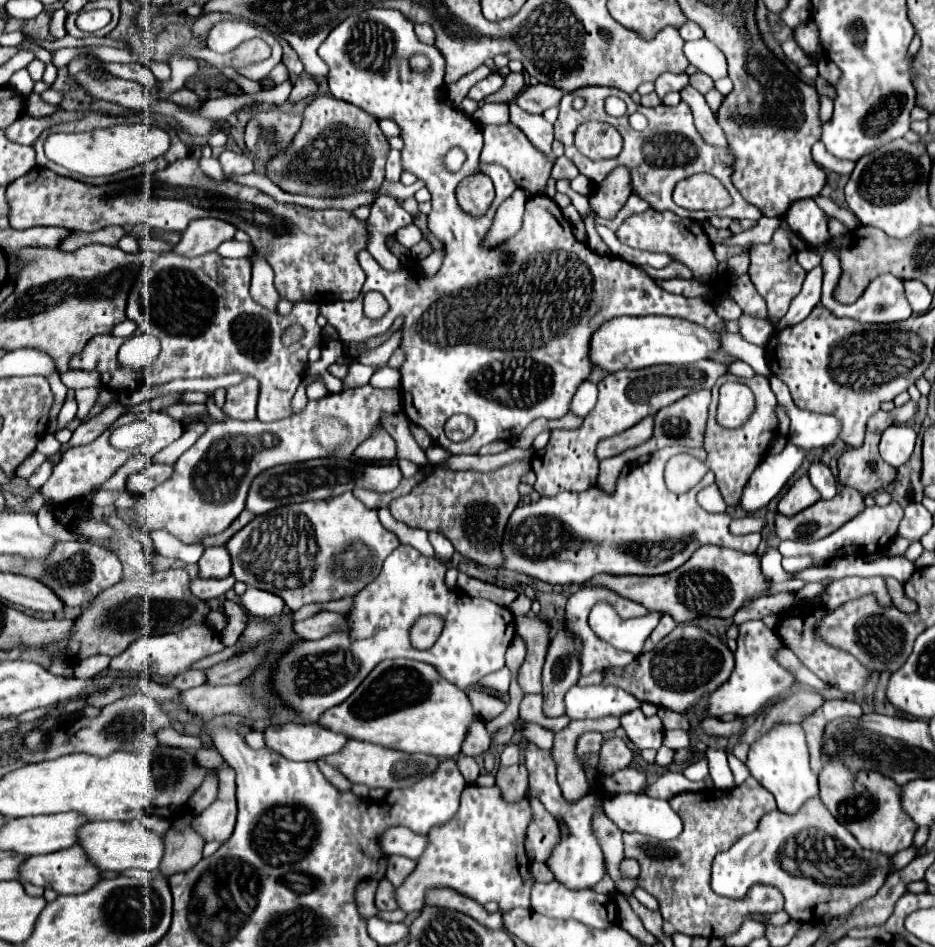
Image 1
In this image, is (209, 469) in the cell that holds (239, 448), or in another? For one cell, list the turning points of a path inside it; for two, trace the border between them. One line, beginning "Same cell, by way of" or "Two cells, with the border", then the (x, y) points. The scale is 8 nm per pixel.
Same cell, by way of (223, 455)

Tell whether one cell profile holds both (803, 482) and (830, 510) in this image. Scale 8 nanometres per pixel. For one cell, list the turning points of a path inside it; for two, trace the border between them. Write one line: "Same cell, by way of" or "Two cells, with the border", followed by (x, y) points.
Two cells, with the border (777, 513), (794, 518), (794, 515), (800, 514), (804, 509), (811, 507), (821, 498)

